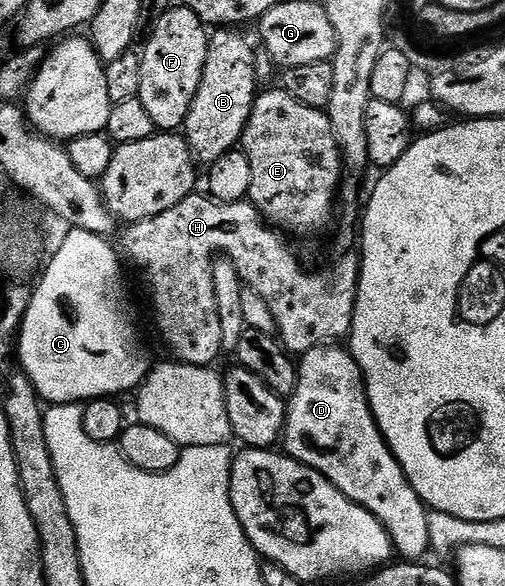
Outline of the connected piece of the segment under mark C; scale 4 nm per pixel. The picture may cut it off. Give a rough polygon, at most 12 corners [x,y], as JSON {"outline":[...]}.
{"outline":[[76,229],[30,296],[16,357],[46,404],[152,369],[123,259]]}

